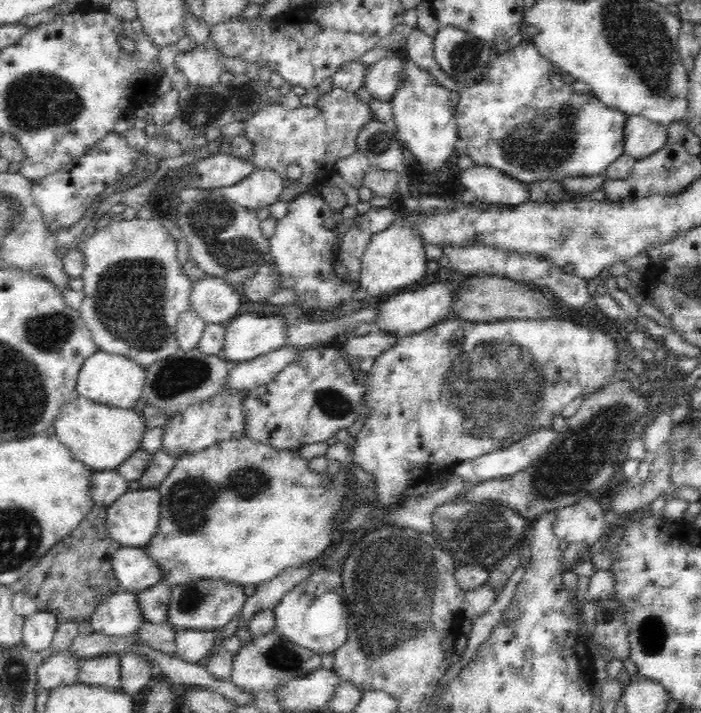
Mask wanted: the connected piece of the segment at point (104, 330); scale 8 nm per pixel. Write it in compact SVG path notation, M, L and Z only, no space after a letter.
M137 217L130 220L112 220L108 226L95 227L94 232L90 236L84 236L74 249L80 253L80 277L84 281L82 300L77 312L80 313L80 318L97 349L124 354L144 366L173 354L179 348L174 335L176 316L184 308L188 309L186 296L191 281L176 259L174 238L166 231L161 221L155 217L149 220Z

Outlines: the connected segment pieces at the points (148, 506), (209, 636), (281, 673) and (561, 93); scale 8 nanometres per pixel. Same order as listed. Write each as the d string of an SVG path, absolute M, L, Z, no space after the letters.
M156 489L124 492L105 505L104 532L118 545L142 547L154 534L158 510Z
M178 630L172 640L172 655L197 666L210 653L214 636L215 631Z
M272 631L258 636L253 636L246 644L241 644L236 654L231 655L230 679L242 690L268 691L274 688L274 684L304 676L320 667L321 655L314 654L306 649L292 646L286 641L280 640Z
M518 39L511 45L508 52L498 54L498 57L491 62L490 67L485 69L482 81L460 87L460 99L455 108L453 118L457 126L460 152L463 154L464 159L474 162L477 165L493 166L494 169L501 170L502 173L523 184L543 179L562 178L562 176L591 177L592 175L598 175L605 171L605 168L612 162L612 159L618 157L623 152L621 127L622 124L624 124L624 113L620 109L612 108L604 104L601 100L598 100L592 92L578 93L578 91L572 88L572 85L566 84L566 82L564 82L564 73L540 57L538 52L536 52L536 47L528 40Z

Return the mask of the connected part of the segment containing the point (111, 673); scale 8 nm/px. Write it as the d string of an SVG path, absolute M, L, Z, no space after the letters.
M119 654L95 655L78 659L72 684L84 686L118 687Z

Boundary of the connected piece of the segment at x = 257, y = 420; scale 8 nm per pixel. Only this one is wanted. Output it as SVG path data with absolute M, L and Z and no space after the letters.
M330 344L302 350L272 380L241 396L239 408L243 417L243 434L253 441L291 451L306 444L326 441L339 429L352 429L358 421L366 418L366 409L361 401L363 390L362 382L356 381L349 362Z

